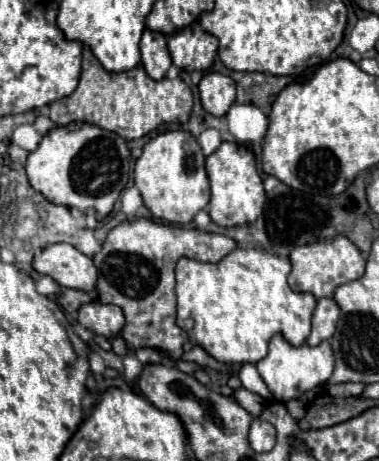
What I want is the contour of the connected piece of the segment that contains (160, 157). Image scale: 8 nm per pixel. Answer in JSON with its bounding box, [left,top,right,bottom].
[135,129,209,223]

